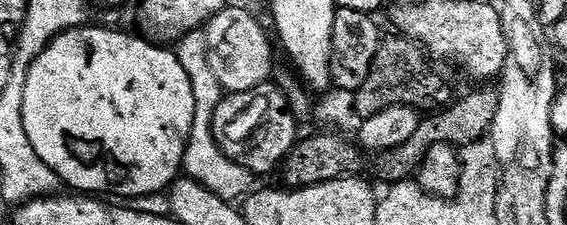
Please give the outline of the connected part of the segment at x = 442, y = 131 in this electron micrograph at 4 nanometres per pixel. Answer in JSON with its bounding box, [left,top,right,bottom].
[373,85,499,185]

